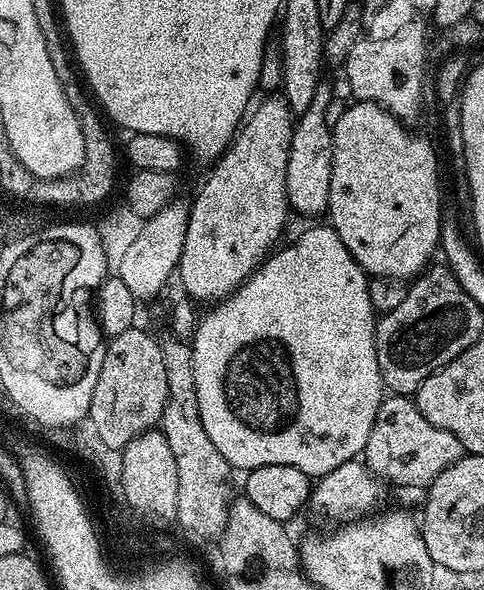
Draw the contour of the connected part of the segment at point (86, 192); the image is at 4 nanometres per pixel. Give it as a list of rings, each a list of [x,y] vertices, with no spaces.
[[[70,80],[64,82],[64,91],[66,92],[66,96],[70,100],[70,104],[74,108],[74,112],[78,116],[78,120],[80,121],[80,127],[82,128],[82,136],[84,137],[84,163],[81,164],[78,173],[75,176],[69,176],[67,178],[53,178],[56,186],[35,186],[32,187],[32,198],[52,198],[49,207],[52,208],[60,208],[61,206],[80,206],[85,202],[86,205],[92,206],[95,202],[100,202],[104,197],[107,196],[108,193],[112,190],[112,185],[116,182],[116,154],[118,158],[118,150],[112,147],[112,142],[108,139],[108,134],[104,131],[104,126],[100,123],[101,115],[97,113],[95,114],[92,111],[93,103],[89,101],[87,102],[84,99],[84,94],[80,91],[80,86],[76,82],[70,82]]]

